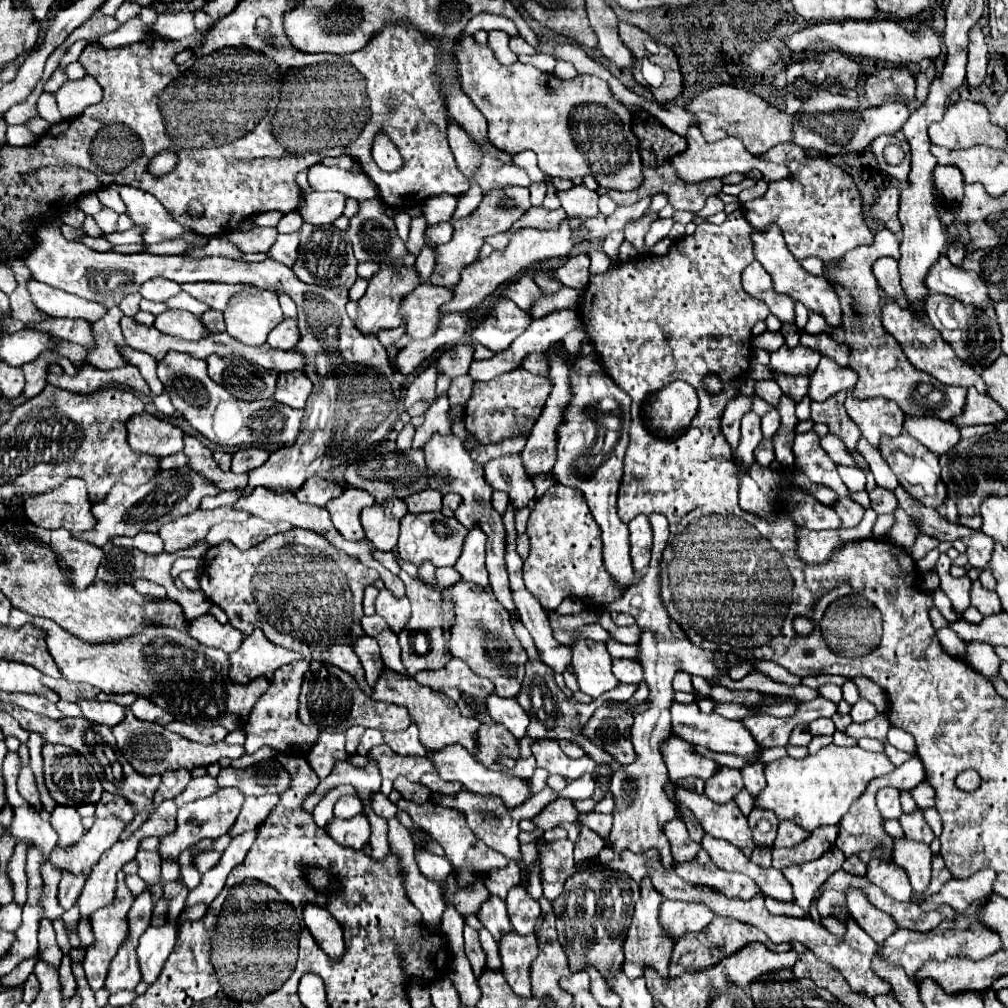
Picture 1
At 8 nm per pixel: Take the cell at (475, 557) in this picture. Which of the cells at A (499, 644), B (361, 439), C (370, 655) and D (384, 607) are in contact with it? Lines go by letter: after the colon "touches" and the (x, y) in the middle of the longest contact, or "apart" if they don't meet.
A: touches (475, 583)
B: apart
C: apart
D: apart

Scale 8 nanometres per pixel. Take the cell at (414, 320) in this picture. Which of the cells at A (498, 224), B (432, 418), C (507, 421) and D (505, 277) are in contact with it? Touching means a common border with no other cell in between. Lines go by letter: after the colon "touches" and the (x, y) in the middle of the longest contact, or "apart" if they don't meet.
A: touches (439, 285)
B: apart
C: apart
D: touches (448, 302)

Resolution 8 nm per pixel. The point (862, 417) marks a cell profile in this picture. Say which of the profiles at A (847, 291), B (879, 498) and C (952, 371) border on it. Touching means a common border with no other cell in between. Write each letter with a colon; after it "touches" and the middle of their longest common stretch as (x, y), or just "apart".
A: touches (880, 397)
B: apart
C: apart

